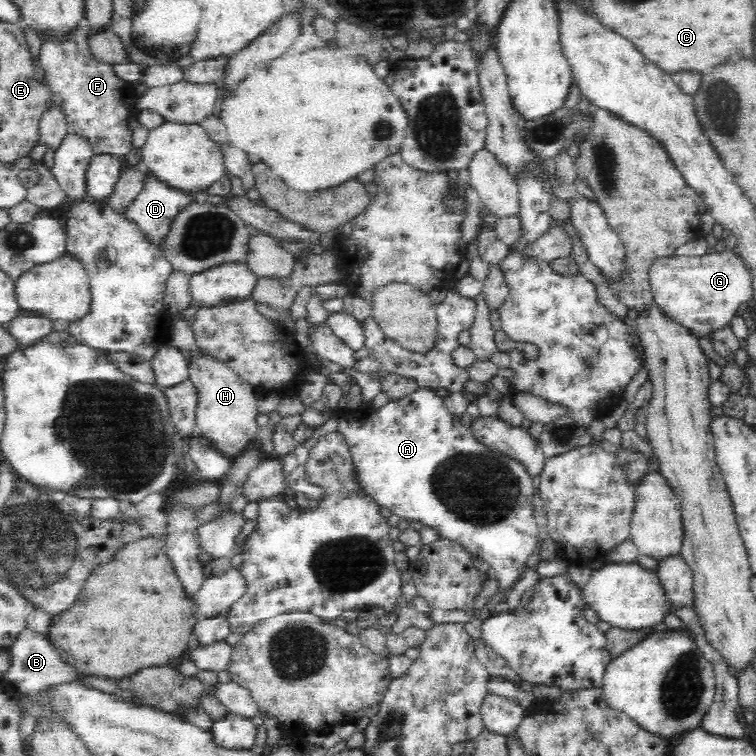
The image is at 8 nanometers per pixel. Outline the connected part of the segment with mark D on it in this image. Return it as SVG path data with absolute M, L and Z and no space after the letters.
M148 174L142 192L125 208L122 217L124 217L124 220L136 225L136 229L140 229L140 233L146 237L146 241L150 245L163 248L178 214L195 201L192 197L184 196L184 193L168 189L166 185L160 184L160 181Z

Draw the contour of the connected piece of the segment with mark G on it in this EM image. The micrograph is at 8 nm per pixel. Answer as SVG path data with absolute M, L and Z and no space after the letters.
M733 249L715 251L702 256L670 256L656 259L651 266L651 291L656 303L660 304L668 317L682 322L696 336L710 336L730 323L738 307L753 299L753 274L744 264L743 258Z

